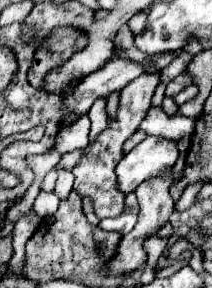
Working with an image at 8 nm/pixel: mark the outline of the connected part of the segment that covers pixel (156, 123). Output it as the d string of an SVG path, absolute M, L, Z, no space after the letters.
M150 109L144 121L140 123L140 129L146 135L158 135L164 139L180 141L182 137L194 133L194 119L188 119L184 115L168 117L162 109Z

